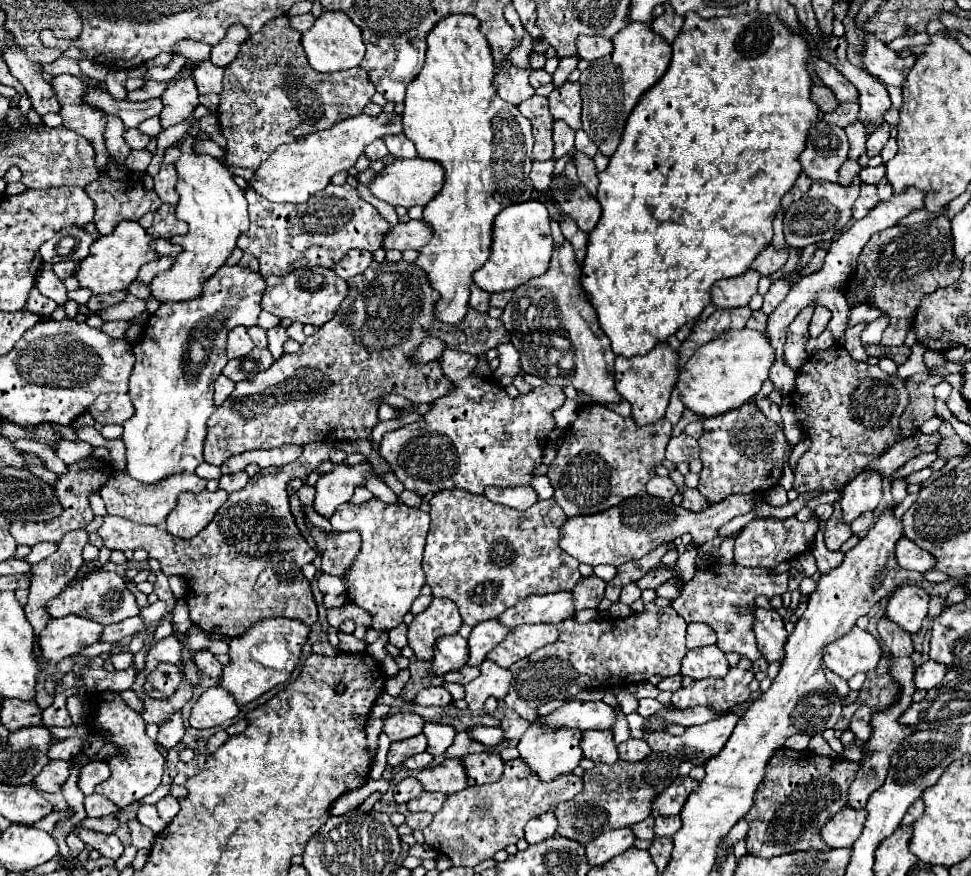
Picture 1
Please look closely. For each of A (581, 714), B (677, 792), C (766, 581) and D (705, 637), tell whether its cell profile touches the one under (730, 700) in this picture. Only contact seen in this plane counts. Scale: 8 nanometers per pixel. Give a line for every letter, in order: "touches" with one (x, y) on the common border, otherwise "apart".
A: apart
B: apart
C: touches (747, 658)
D: apart

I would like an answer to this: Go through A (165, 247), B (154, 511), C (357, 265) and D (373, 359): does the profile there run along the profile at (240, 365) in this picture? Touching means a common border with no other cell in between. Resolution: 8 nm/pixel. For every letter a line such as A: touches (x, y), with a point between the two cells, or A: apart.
A: apart
B: apart
C: apart
D: touches (256, 374)

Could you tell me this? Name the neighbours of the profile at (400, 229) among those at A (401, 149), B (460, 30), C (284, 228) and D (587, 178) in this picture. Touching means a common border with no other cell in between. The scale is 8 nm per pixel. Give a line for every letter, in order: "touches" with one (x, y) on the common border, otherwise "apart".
A: apart
B: touches (431, 232)
C: touches (384, 237)
D: apart

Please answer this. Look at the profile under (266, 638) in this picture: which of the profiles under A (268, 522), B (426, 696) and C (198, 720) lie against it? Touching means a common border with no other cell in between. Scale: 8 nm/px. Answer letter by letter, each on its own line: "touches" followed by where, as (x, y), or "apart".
A: touches (272, 617)
B: apart
C: touches (230, 694)

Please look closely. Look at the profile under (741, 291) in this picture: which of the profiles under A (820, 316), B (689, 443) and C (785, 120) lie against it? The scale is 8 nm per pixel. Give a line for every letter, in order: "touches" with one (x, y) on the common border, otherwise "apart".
A: apart
B: apart
C: touches (722, 279)

